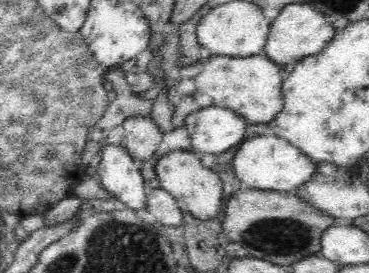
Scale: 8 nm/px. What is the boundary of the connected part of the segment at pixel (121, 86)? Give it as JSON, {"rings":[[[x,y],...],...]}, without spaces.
{"rings":[[[107,69],[105,78],[112,83],[113,89],[116,91],[116,99],[109,103],[103,117],[88,132],[81,172],[88,168],[93,156],[100,155],[101,149],[105,145],[104,139],[108,137],[108,133],[114,127],[123,126],[126,119],[130,119],[130,117],[144,117],[153,121],[154,100],[136,97],[137,93],[132,90],[124,70]]]}

